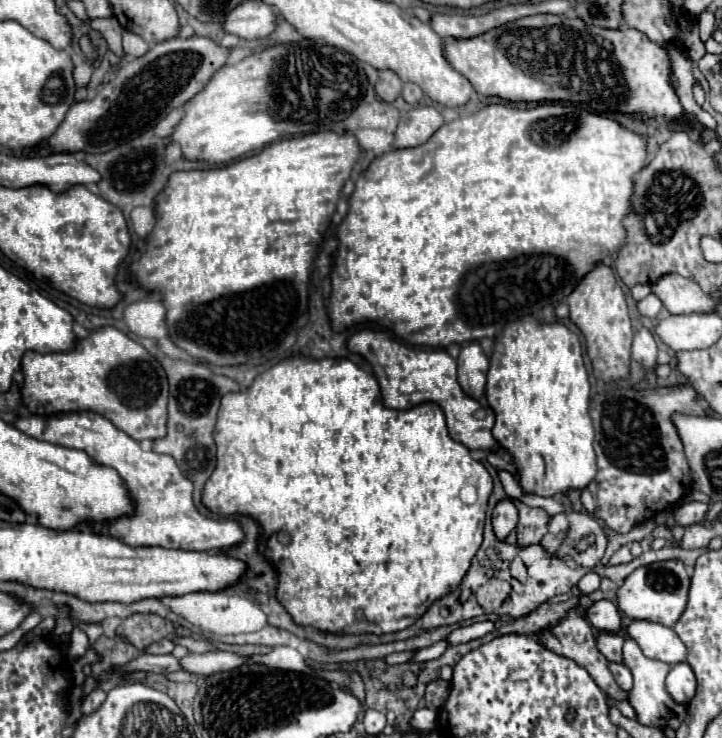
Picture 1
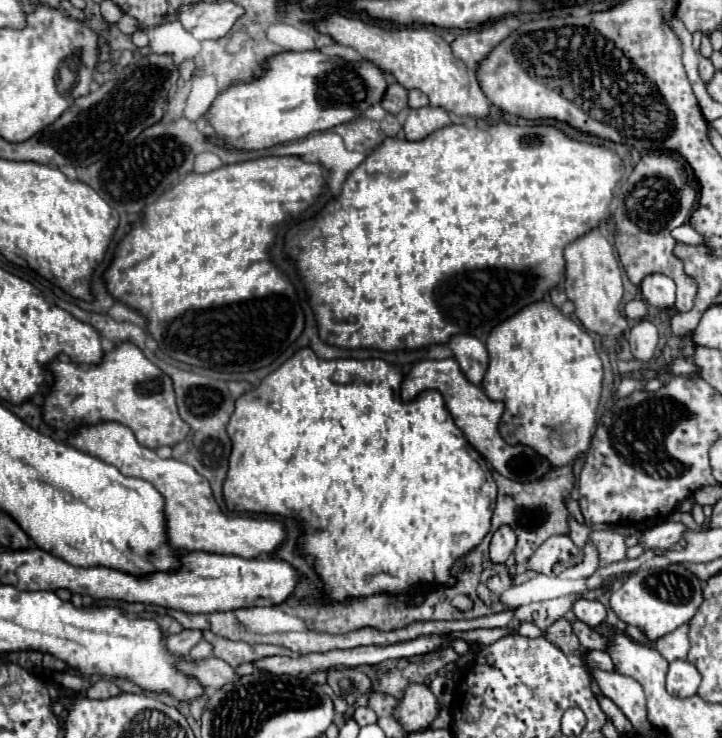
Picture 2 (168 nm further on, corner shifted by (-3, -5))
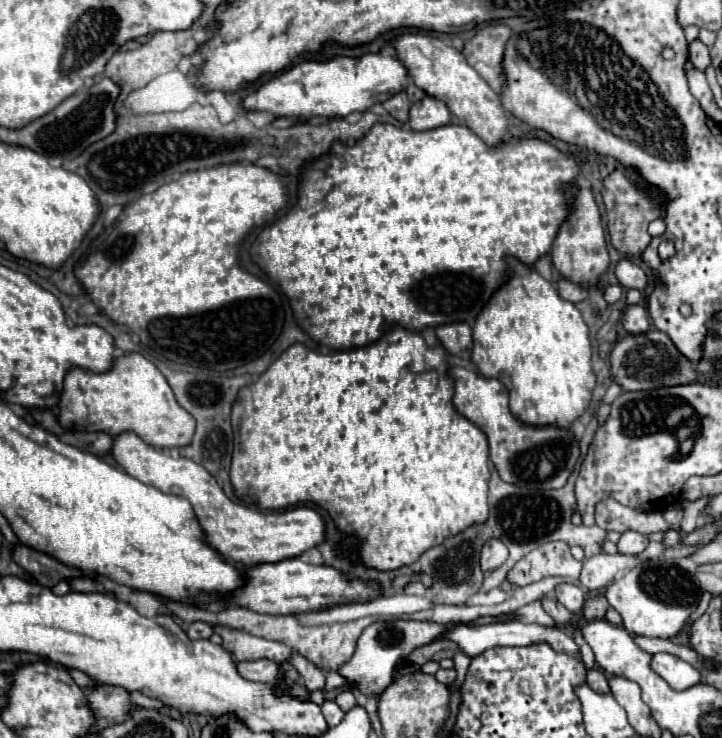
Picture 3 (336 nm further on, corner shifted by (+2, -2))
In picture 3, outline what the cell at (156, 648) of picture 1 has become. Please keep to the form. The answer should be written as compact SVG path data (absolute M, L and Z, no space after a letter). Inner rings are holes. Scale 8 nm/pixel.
M197 621L197 623L191 623L191 627L187 629L187 635L191 639L209 639L213 635L213 627L209 623Z

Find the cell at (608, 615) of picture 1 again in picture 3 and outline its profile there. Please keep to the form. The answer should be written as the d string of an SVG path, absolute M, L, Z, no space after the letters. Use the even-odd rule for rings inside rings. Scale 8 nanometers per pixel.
M561 583L555 587L555 595L557 601L563 603L573 615L581 615L583 607L585 607L585 593L581 587L573 585L573 583Z

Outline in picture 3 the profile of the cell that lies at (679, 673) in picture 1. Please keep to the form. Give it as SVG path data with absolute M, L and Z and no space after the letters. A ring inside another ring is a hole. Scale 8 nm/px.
M657 653L651 659L651 669L659 673L673 689L683 691L697 683L701 683L703 675L699 669L689 665L687 661L671 655L671 653Z

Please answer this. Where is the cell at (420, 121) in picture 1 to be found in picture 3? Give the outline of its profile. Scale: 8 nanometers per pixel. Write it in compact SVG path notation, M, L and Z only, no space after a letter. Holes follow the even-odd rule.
M425 95L421 101L411 105L409 123L413 131L429 131L435 127L443 127L451 121L451 111L447 105L435 97Z

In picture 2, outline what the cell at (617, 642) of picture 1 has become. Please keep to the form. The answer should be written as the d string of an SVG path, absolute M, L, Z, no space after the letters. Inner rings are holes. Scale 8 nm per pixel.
M574 620L572 626L574 626L574 634L578 636L580 644L582 644L586 650L602 650L602 652L608 650L610 640L608 640L604 634L596 632L594 628L590 628L588 624L584 624L584 622L580 622L580 620Z

